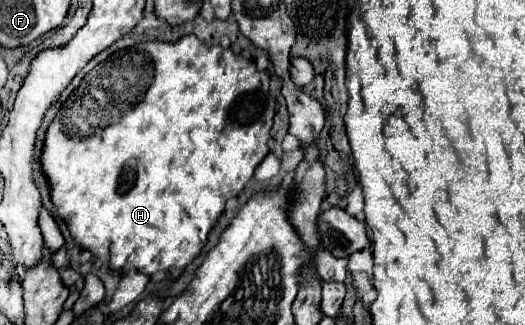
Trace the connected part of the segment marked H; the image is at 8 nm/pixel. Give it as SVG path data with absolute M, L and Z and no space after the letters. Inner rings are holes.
M185 35L177 43L161 43L161 41L147 41L133 45L129 49L121 49L113 53L107 61L99 63L95 69L91 69L75 89L75 93L69 95L69 99L61 105L59 113L51 121L45 133L43 151L39 157L41 173L49 185L51 203L57 211L57 215L67 223L73 241L83 249L115 271L129 271L135 269L145 275L153 275L157 271L167 271L171 279L177 279L181 271L193 261L193 257L201 251L201 247L207 241L207 233L223 213L223 205L227 199L239 195L239 191L245 187L245 183L253 177L255 167L263 161L267 155L267 141L269 131L273 127L275 117L275 101L269 95L269 73L257 71L253 61L247 61L239 55L235 55L231 49L223 49L219 45L207 47L199 43L195 35ZM129 161L135 163L135 167L129 165Z

